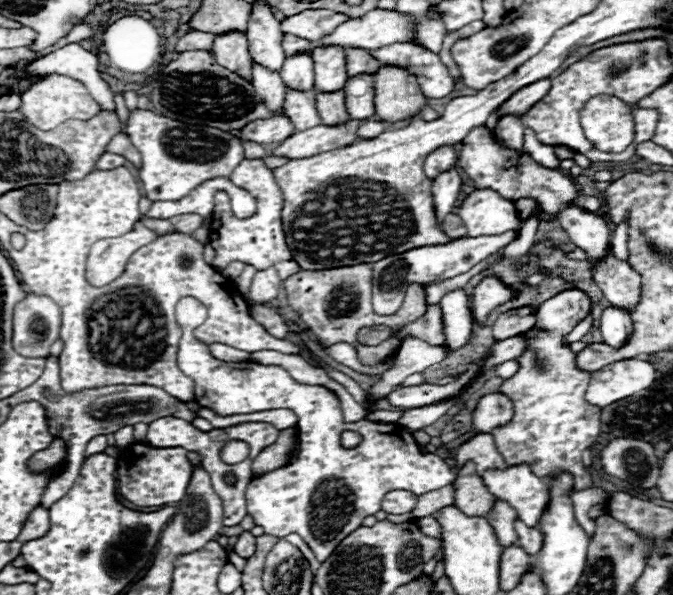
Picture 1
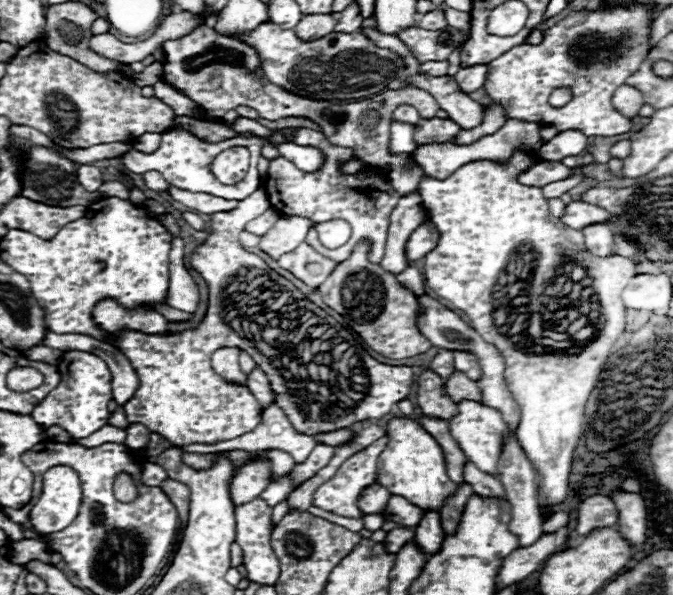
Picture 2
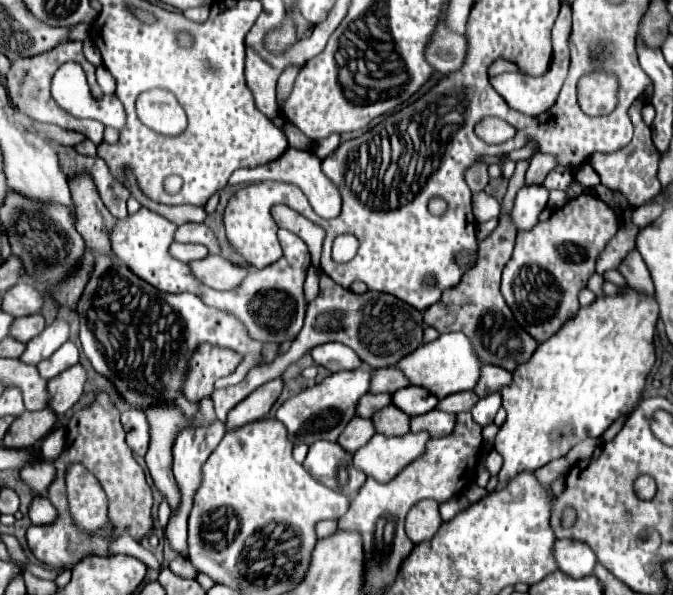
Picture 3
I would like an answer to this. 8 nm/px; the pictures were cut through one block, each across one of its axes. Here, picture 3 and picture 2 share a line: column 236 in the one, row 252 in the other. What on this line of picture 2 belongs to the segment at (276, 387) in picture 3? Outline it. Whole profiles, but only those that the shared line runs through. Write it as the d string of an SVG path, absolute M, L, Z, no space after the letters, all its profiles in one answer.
M424 222L414 234L410 234L410 242L406 242L406 258L408 262L416 262L424 258L438 242L438 230L432 222Z

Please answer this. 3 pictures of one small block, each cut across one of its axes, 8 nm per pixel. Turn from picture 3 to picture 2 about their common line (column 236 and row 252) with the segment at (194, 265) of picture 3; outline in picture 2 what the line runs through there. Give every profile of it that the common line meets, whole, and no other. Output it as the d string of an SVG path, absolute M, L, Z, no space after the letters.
M280 216L278 222L262 236L260 250L278 260L282 254L294 250L298 244L304 242L312 222L308 218L294 218L294 216Z

